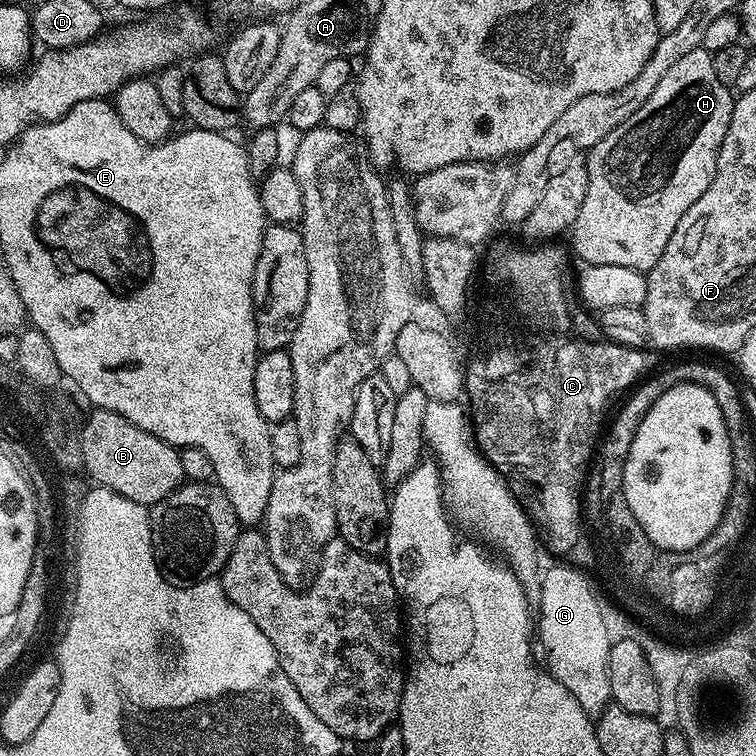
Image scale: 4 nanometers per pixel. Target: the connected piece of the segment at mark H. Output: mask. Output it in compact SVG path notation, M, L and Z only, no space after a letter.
M703 46L674 62L662 82L658 82L654 94L622 126L614 126L602 142L588 149L586 198L582 198L582 210L578 210L578 218L574 218L570 229L571 251L576 251L585 265L626 266L647 274L662 258L662 250L666 250L674 226L682 222L682 214L706 194L716 173L722 138L726 138L730 126L733 103L733 89L714 74L712 53Z

